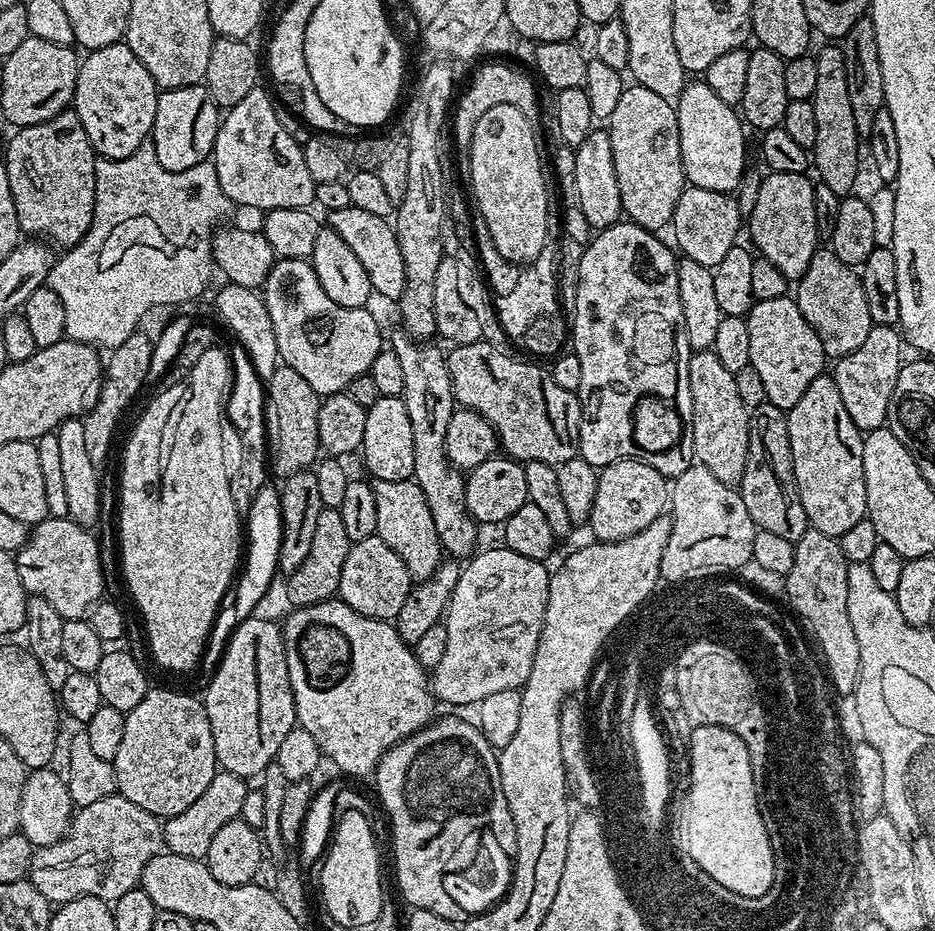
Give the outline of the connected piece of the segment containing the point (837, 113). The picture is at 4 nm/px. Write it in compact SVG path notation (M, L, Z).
M828 42L821 52L815 53L816 65L818 66L818 83L811 101L814 106L814 119L818 125L818 138L814 142L814 146L810 149L810 160L814 165L814 172L818 177L819 183L830 186L830 190L834 190L834 194L838 194L841 198L849 195L853 191L852 188L856 184L856 175L860 172L860 152L862 156L862 134L856 128L854 122L854 109L850 107L850 90L846 86L846 58L844 57L843 47Z

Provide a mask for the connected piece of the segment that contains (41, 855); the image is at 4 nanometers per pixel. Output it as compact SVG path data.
M122 795L107 796L79 809L61 840L35 849L30 882L53 906L83 896L114 902L122 898L126 890L139 885L142 870L146 870L150 858L157 856L163 848L161 817L150 814L150 810L142 810L142 806Z

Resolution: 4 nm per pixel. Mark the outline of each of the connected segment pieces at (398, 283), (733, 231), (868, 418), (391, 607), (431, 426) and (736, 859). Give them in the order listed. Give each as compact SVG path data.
M353 204L346 206L346 210L327 213L326 219L327 227L332 228L334 234L339 234L342 242L346 242L354 254L358 254L358 262L362 262L362 270L366 270L370 278L373 293L396 302L406 286L406 267L403 265L395 227L385 217L358 210L358 206Z
M688 186L685 187L684 193L678 198L678 206L674 206L670 232L676 235L677 245L675 244L675 247L682 253L683 259L693 260L702 266L713 269L718 266L718 262L722 262L722 257L731 248L737 247L736 235L742 232L742 219L736 201L729 193Z
M875 325L870 334L866 334L866 342L862 342L862 346L854 350L854 354L846 354L835 361L836 369L831 369L830 375L838 386L838 395L842 397L850 419L854 421L854 426L860 428L861 433L867 434L876 428L885 427L890 398L894 394L902 363L900 344L902 345L901 333L893 325Z
M378 535L362 538L362 542L353 544L346 554L346 563L342 566L339 599L346 606L358 610L366 618L395 621L398 610L406 603L406 594L410 594L414 581L406 570L406 562L382 542Z
M397 330L392 336L390 350L398 354L402 365L406 414L410 414L410 430L414 430L414 479L430 502L430 514L434 514L434 527L438 530L440 547L449 557L468 558L477 551L475 518L466 510L465 477L446 458L446 426L457 407L452 394L452 379L448 369L447 355L436 348L427 348L424 342L417 342L406 331Z
M697 724L689 739L687 748L689 756L688 817L684 820L684 836L690 858L698 862L714 882L726 886L726 890L734 890L734 894L742 894L746 898L758 898L758 894L766 894L774 882L774 854L770 846L770 838L766 834L766 826L762 822L762 814L758 810L758 798L752 773L750 750L746 750L746 742L738 738L730 730L722 726L702 726Z

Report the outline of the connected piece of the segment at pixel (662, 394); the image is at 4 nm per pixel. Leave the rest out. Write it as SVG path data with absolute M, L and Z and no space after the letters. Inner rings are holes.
M617 222L608 228L599 229L592 241L584 244L584 253L576 267L576 313L570 316L570 348L578 362L582 362L582 386L580 398L580 450L579 459L597 470L613 464L615 460L640 460L654 466L658 474L675 478L694 463L694 422L692 421L692 395L688 357L690 349L686 338L686 322L682 318L682 298L678 298L678 256L671 247L667 248L655 232L647 232L642 226L631 222Z

